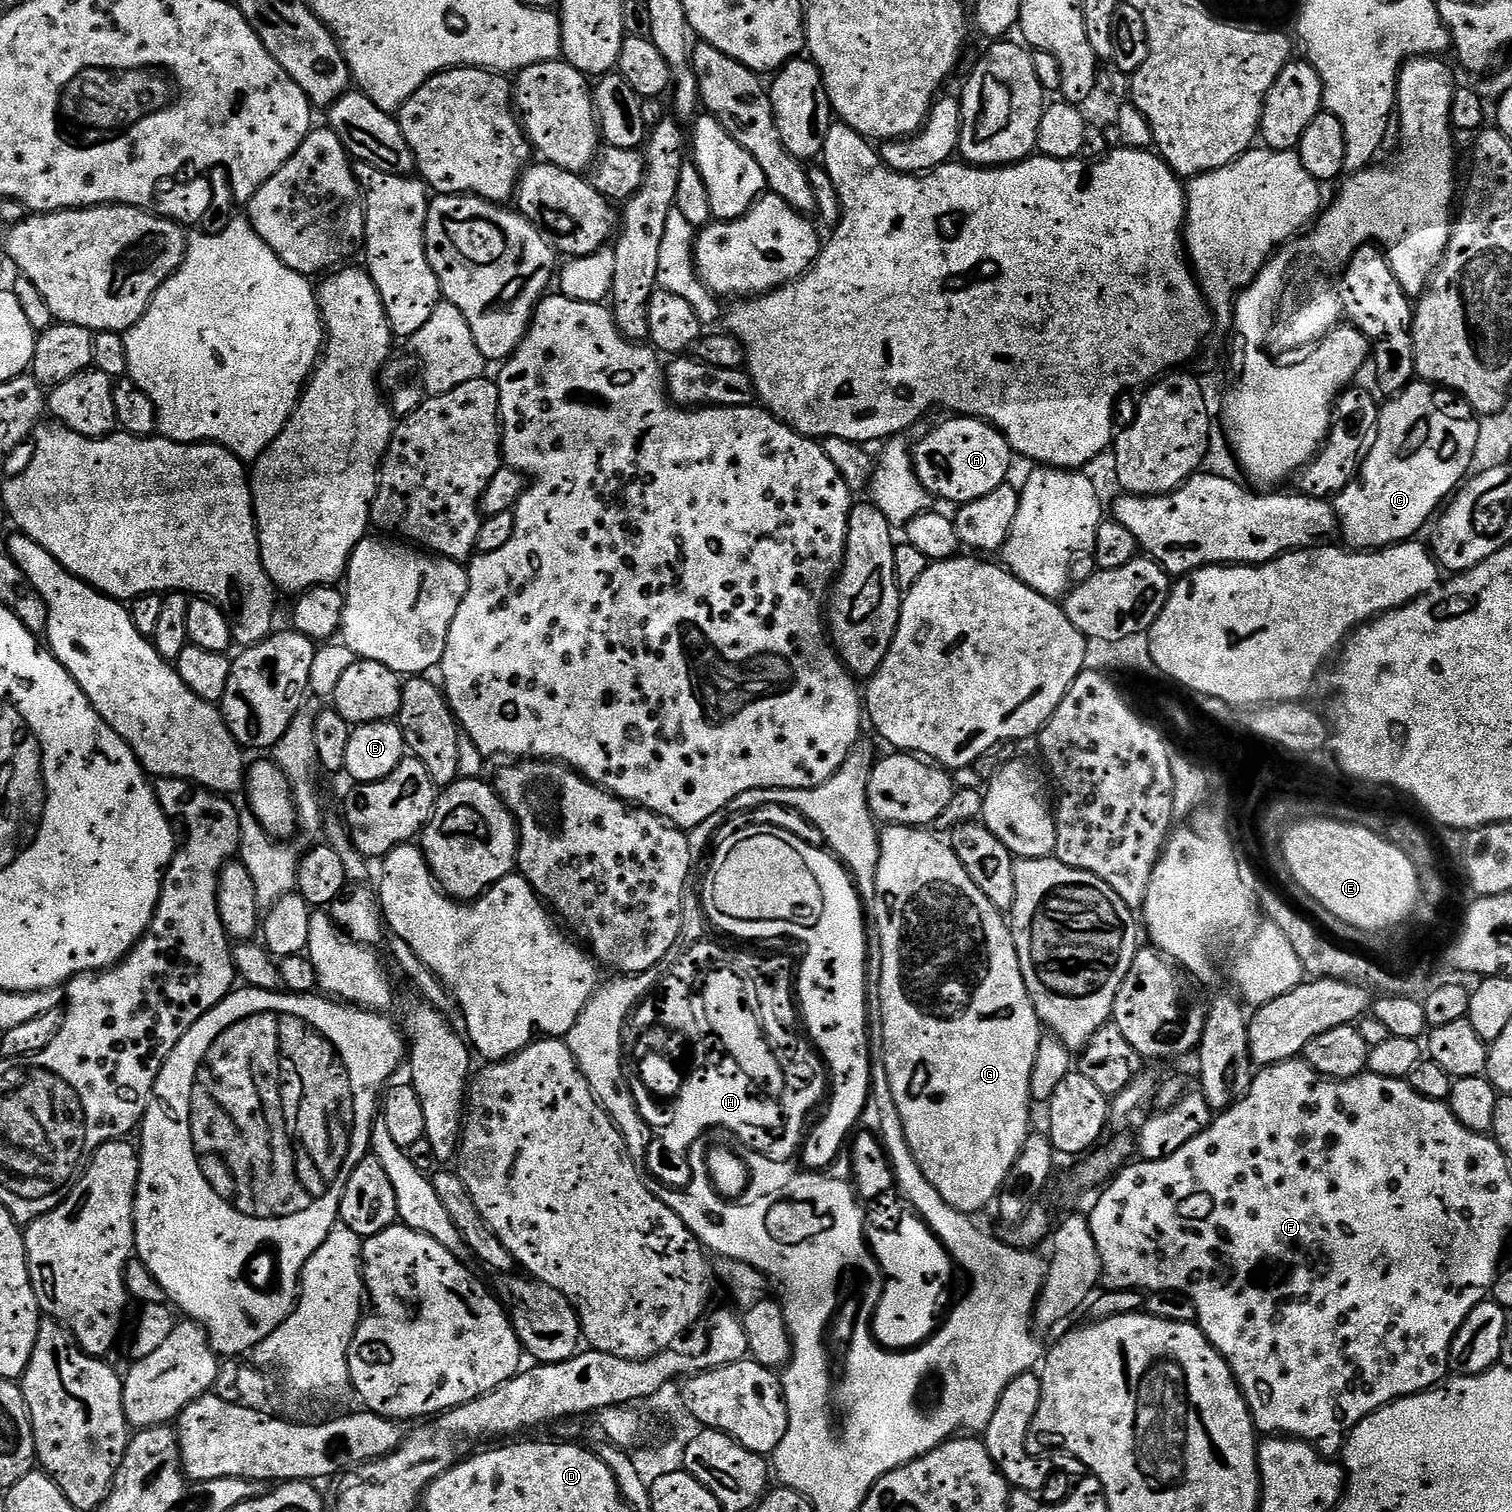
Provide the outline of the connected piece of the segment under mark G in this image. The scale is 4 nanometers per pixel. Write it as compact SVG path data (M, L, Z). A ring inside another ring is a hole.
M905 824L887 825L880 833L880 858L876 879L875 899L880 899L880 912L876 916L876 928L880 931L878 941L882 946L882 1023L885 1030L886 1074L893 1092L896 1109L905 1130L908 1149L924 1172L925 1178L938 1190L938 1194L952 1208L965 1214L977 1214L988 1203L995 1201L1003 1192L1008 1176L1015 1168L1021 1150L1028 1141L1032 1124L1032 1075L1038 1058L1042 1025L1034 1010L1034 1002L1022 978L1020 959L1012 930L1005 913L979 888L952 849L947 839L939 840L927 827L911 828Z

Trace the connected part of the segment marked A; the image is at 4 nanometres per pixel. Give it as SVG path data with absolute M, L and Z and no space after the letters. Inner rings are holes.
M957 415L955 418L948 418L952 420L944 420L937 428L932 428L924 437L921 438L917 444L912 448L912 464L916 468L918 478L922 482L924 489L928 491L933 497L941 496L944 500L949 500L952 506L963 506L974 502L978 498L983 498L985 494L990 494L990 490L998 490L998 486L1002 486L1009 479L1008 471L1012 468L1012 460L1014 461L1014 453L1011 446L1008 444L1008 439L1004 437L1003 432L999 432L997 428L993 428L987 420L978 420L970 416Z

